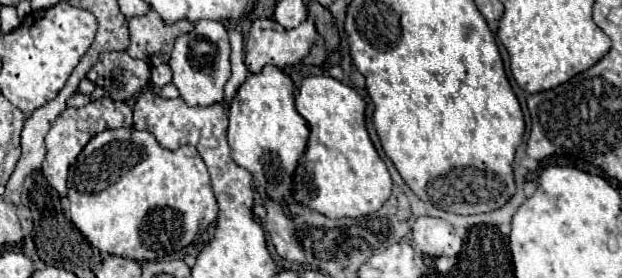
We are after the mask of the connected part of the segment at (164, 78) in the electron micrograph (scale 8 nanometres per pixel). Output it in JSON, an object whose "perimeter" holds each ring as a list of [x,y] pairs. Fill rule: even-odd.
{"perimeter":[[[160,63],[160,65],[152,65],[152,77],[150,81],[156,85],[156,87],[164,87],[166,83],[172,81],[172,71],[166,63]]]}

